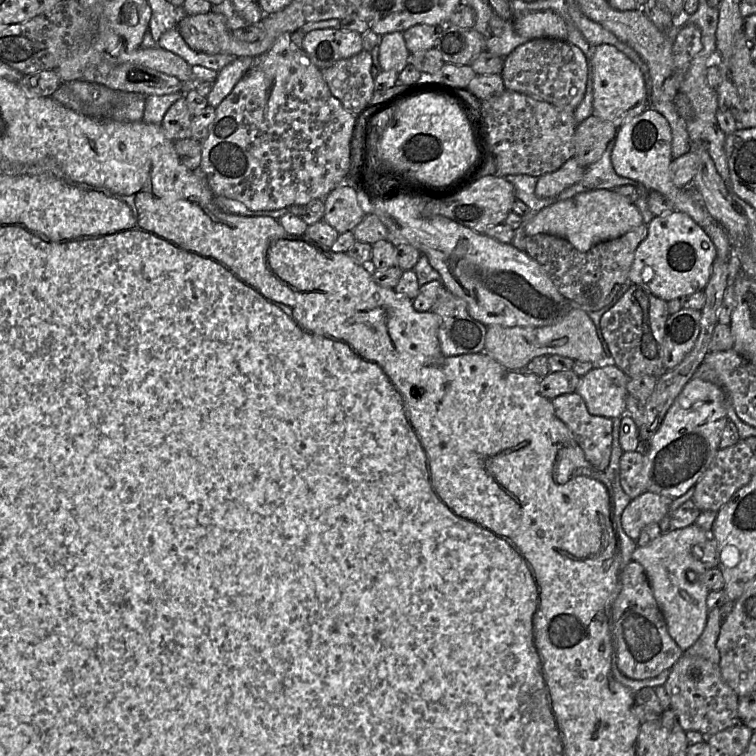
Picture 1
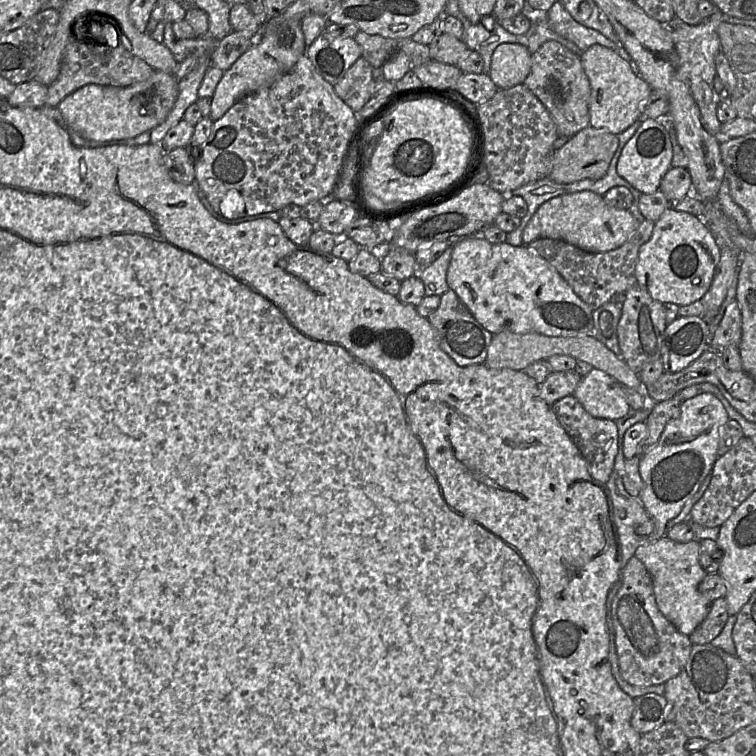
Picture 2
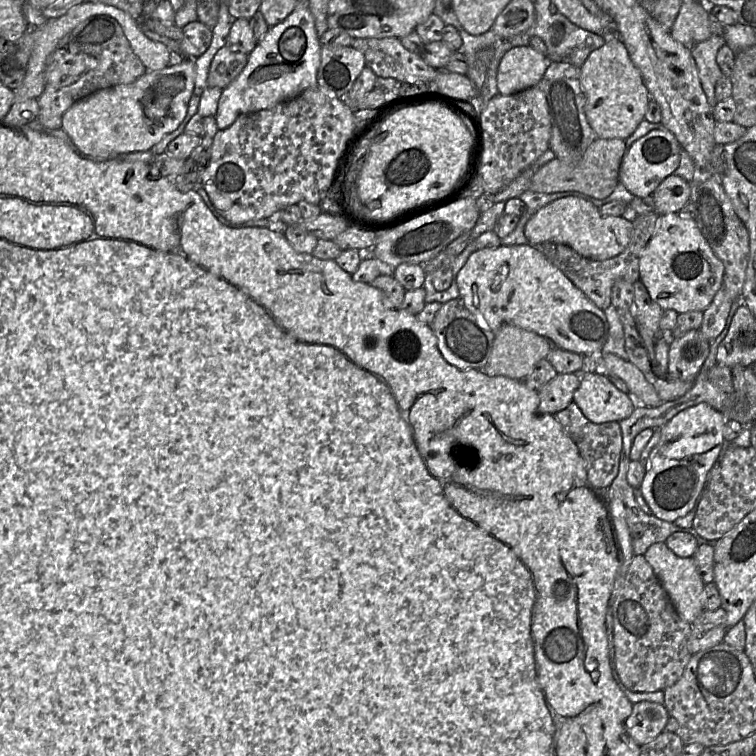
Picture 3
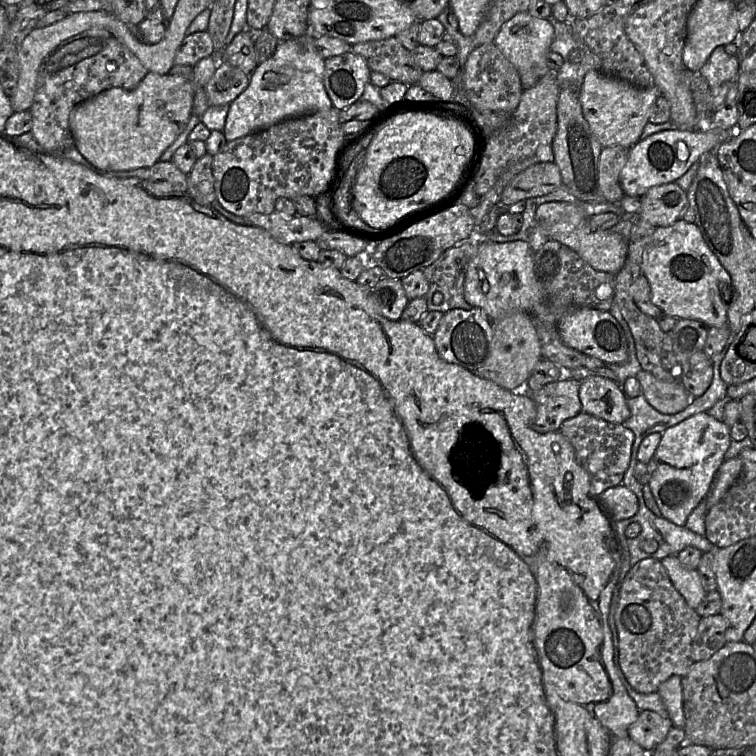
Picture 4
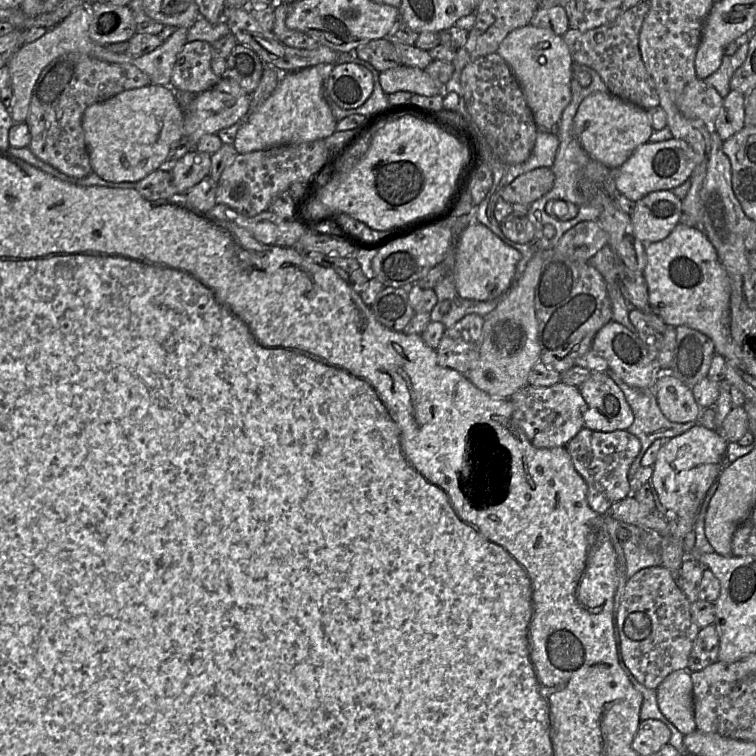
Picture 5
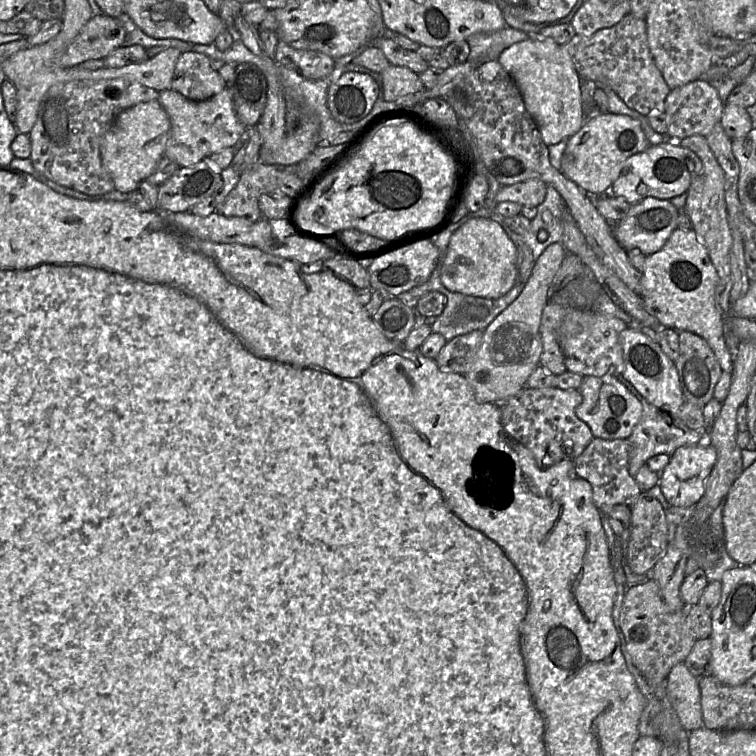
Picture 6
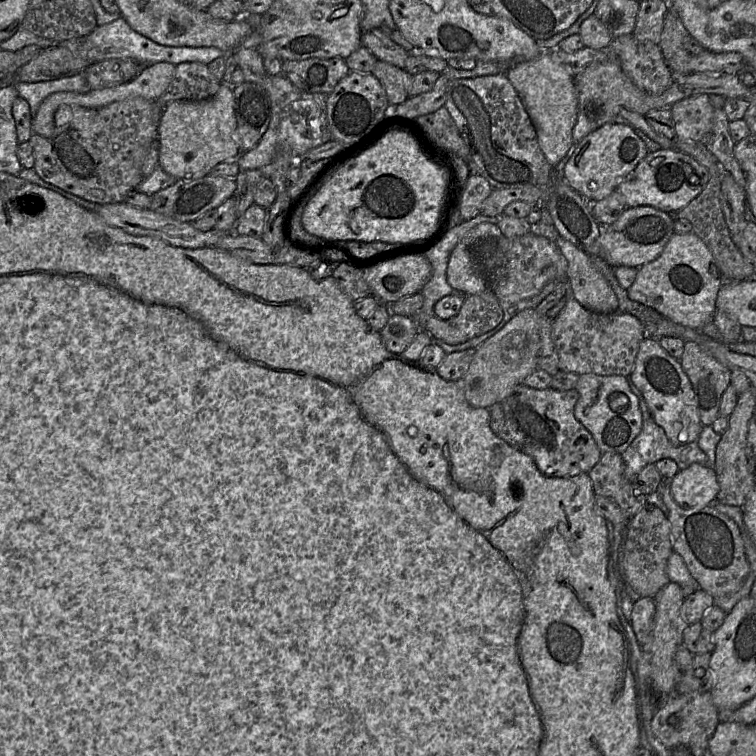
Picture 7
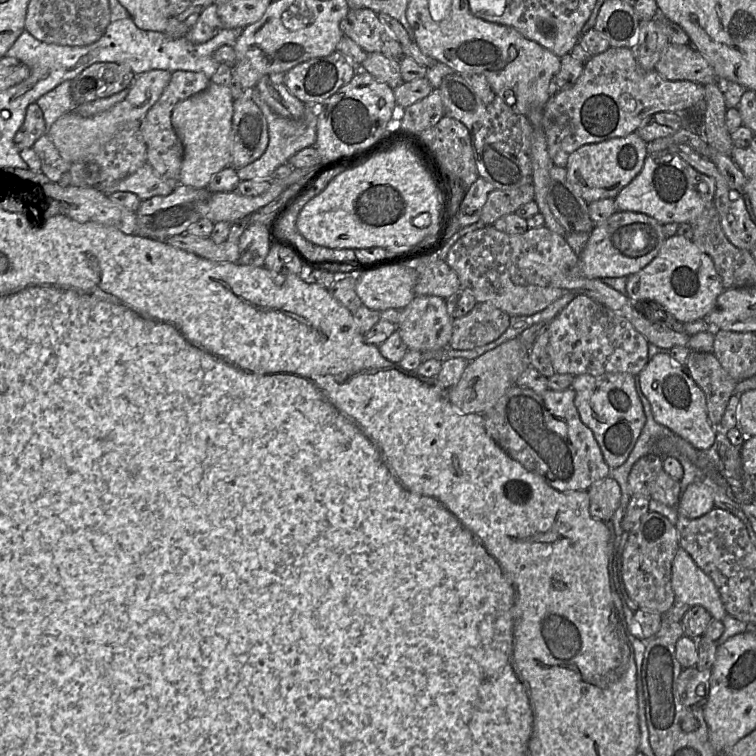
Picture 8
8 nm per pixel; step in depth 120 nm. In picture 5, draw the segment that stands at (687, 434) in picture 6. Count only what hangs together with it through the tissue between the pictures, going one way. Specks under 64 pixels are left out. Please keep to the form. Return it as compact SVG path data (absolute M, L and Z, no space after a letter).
M612 370L607 375L617 384L623 392L626 401L634 414L634 421L627 429L640 440L640 451L638 461L633 468L629 469L629 480L634 477L641 465L641 459L651 444L660 438L671 439L679 436L690 428L697 425L697 421L687 423L676 423L669 421L661 412L652 389L636 389L626 384Z

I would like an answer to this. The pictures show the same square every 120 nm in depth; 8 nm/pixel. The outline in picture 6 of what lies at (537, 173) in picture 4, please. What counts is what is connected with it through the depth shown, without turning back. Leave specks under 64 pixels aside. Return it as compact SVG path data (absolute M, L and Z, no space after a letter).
M530 179L509 186L502 186L495 196L495 203L515 202L537 207L546 196L547 185L538 179Z

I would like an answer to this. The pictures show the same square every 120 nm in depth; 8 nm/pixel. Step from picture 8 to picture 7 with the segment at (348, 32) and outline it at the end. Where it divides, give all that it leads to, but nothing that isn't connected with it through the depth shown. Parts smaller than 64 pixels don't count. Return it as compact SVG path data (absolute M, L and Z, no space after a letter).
M380 28L362 32L361 44L378 59L399 68L405 68L409 52L395 43Z

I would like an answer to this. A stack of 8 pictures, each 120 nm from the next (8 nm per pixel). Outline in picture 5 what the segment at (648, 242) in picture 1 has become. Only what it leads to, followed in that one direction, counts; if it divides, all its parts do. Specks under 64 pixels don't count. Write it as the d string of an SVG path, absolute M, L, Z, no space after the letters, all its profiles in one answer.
M678 223L663 240L645 245L646 266L643 276L647 283L650 308L670 326L687 326L708 336L714 343L715 352L730 360L730 365L741 369L742 346L738 346L731 335L730 279L719 255L699 227L688 227Z

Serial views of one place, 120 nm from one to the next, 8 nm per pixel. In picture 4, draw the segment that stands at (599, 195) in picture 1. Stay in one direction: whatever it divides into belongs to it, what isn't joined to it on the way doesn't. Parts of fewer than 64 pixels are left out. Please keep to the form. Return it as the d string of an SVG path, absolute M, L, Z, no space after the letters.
M548 202L541 204L537 208L535 216L539 225L545 230L549 240L566 245L595 270L616 275L624 266L628 251L625 239L619 233L612 230L592 231L588 224L590 217L586 216L581 208L567 202Z

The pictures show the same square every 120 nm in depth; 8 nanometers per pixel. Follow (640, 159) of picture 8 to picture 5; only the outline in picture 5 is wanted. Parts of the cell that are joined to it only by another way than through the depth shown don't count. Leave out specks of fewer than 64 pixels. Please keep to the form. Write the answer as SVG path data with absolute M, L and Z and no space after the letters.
M611 92L589 94L579 105L573 132L581 147L593 159L619 169L640 145L650 141L653 128L648 111Z

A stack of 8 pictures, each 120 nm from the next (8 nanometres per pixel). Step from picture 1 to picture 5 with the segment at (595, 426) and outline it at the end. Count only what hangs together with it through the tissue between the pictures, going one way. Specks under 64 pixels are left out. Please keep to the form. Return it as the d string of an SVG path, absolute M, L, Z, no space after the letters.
M582 428L566 445L577 472L587 486L589 506L601 515L608 515L610 507L632 495L628 472L640 451L640 440L628 430L601 432Z

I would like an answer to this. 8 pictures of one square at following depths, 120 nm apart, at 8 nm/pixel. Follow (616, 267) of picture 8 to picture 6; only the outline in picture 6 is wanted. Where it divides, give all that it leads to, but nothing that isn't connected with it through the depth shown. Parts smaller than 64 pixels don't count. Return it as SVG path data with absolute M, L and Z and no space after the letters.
M647 197L632 205L621 220L615 223L613 235L619 245L625 250L638 249L645 256L659 251L667 242L671 233L677 228L677 218L680 211L670 200Z

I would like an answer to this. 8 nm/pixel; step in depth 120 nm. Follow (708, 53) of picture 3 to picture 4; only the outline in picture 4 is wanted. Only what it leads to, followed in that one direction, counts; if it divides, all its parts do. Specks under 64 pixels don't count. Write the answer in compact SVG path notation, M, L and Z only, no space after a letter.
M718 46L713 50L699 73L707 81L710 89L717 88L725 82L736 82L739 62L737 55L728 55L724 46Z

